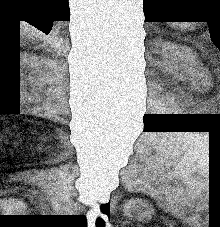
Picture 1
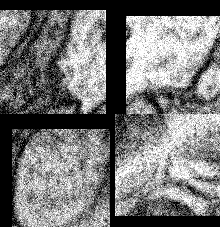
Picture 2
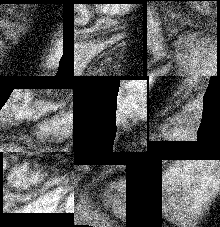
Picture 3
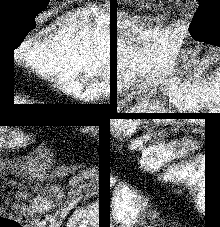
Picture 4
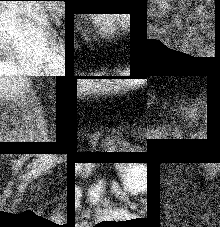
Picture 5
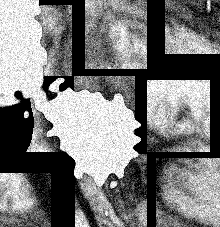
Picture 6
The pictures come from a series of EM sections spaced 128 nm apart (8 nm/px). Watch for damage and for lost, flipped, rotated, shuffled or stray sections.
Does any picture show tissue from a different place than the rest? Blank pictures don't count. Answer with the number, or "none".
5

